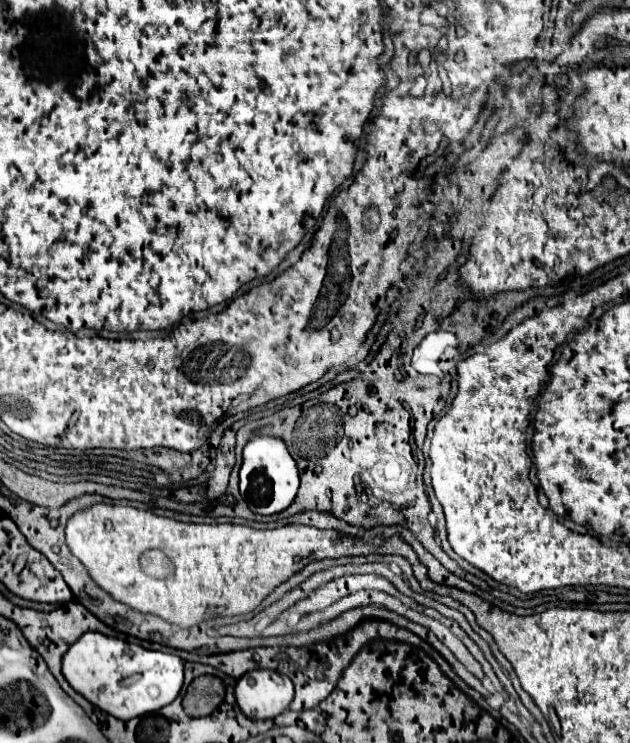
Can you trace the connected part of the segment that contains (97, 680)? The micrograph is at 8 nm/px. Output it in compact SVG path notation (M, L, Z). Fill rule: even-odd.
M103 633L81 635L63 655L61 671L89 703L123 721L159 711L179 695L183 685L183 663L177 655L149 651Z

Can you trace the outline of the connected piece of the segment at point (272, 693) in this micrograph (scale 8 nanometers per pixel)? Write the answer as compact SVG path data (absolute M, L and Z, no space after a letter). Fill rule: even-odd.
M253 669L235 685L235 701L249 719L273 719L289 709L291 699L293 683L277 671Z

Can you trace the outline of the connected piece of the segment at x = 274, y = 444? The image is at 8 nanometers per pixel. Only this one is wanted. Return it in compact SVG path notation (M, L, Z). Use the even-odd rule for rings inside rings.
M255 437L243 449L243 465L239 471L241 477L241 497L249 509L257 515L273 515L285 511L299 489L299 471L289 455L285 443L277 437Z

